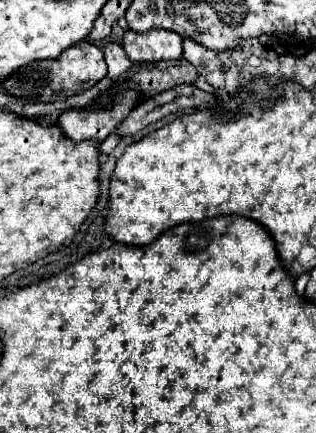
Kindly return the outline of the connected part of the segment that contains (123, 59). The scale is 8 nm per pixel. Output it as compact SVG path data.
M108 42L104 46L104 58L108 64L108 78L120 78L132 64L128 60L124 48L120 48L120 44L116 44L116 42Z

